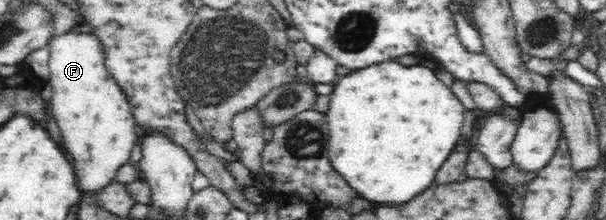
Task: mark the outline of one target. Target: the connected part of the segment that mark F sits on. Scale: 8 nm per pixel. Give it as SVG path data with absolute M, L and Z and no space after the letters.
M70 30L62 35L54 35L47 46L50 50L49 70L51 71L47 82L53 87L51 112L61 129L64 148L71 160L77 186L87 194L85 196L89 201L94 202L96 196L104 191L105 187L115 182L119 168L125 164L131 165L129 162L131 151L140 139L137 122L125 93L115 83L105 66L103 51L101 45L97 43L97 38L91 33Z

